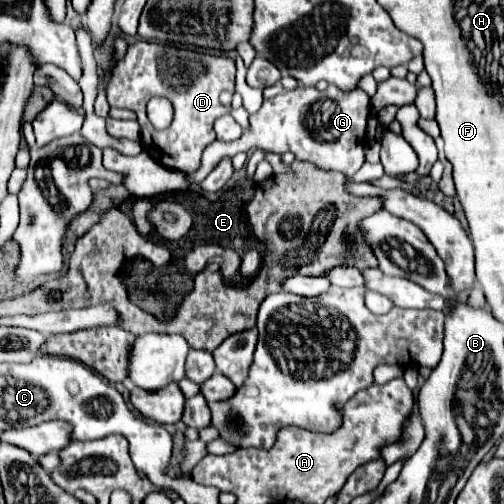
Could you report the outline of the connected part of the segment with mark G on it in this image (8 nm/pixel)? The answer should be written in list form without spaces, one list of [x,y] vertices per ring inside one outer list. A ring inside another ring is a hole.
[[[299,86],[267,98],[261,110],[249,118],[251,130],[247,138],[253,140],[255,148],[275,154],[293,152],[297,160],[307,160],[323,170],[337,170],[351,178],[365,162],[365,124],[371,114],[369,100],[363,90],[341,92],[337,86],[329,86],[325,92],[319,92],[317,88]]]

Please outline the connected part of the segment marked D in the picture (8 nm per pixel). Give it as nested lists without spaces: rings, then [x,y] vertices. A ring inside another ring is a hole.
[[[137,40],[113,68],[107,84],[107,102],[111,108],[127,108],[137,114],[141,124],[141,144],[153,158],[167,168],[189,174],[199,170],[203,150],[215,140],[213,122],[231,110],[233,92],[235,60]],[[153,96],[167,96],[175,104],[175,120],[169,130],[157,132],[145,114],[145,106]]]

